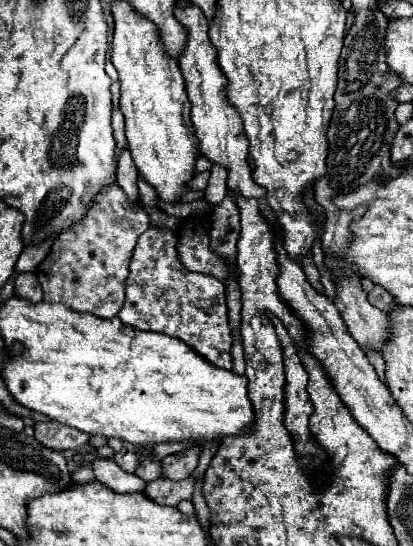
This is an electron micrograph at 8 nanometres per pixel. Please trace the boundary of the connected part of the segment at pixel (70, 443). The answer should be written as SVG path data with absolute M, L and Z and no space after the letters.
M41 421L35 423L35 439L49 449L65 451L65 449L79 449L83 447L89 437L73 427L61 425L59 421Z

